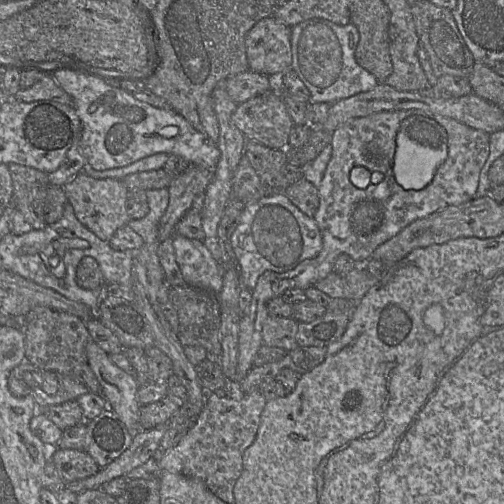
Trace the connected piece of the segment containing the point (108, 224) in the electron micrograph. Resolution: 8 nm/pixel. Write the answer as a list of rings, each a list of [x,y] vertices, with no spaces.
[[[81,172],[64,185],[64,191],[78,220],[103,241],[109,242],[114,233],[123,226],[128,225],[131,219],[127,211],[127,200],[130,196],[130,190],[122,179],[97,179]]]

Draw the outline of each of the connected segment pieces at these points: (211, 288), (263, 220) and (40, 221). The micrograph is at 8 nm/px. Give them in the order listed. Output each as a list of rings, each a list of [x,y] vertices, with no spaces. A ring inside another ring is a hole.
[[[172,236],[176,261],[187,285],[218,295],[223,287],[223,268],[204,242]]]
[[[284,191],[270,192],[256,202],[246,205],[236,229],[231,236],[231,246],[243,288],[253,290],[258,278],[266,271],[283,273],[294,269],[301,262],[318,256],[322,250],[322,235],[316,221],[291,203]]]
[[[15,163],[8,164],[8,168],[14,188],[14,206],[34,229],[44,229],[47,226],[44,219],[44,202],[51,186],[48,173]]]

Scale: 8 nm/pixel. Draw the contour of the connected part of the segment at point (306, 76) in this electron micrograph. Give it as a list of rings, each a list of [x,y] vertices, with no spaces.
[[[314,18],[291,27],[291,69],[310,92],[309,102],[329,103],[373,89],[379,82],[362,68],[355,59],[359,33],[351,22],[338,25],[325,19]]]

